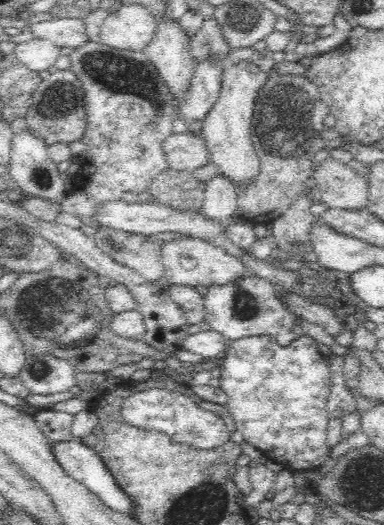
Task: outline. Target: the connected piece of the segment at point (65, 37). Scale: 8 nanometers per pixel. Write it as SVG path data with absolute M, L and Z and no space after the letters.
M50 19L30 26L32 35L37 39L52 42L59 48L76 49L88 42L83 21L78 19Z

